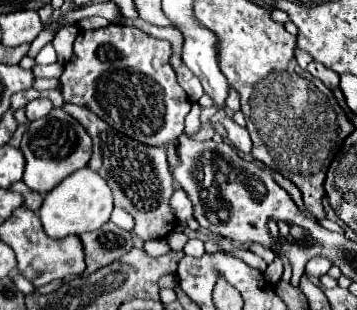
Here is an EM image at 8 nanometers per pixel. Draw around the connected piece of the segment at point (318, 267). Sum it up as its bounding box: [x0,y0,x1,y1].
[306,257,332,277]

